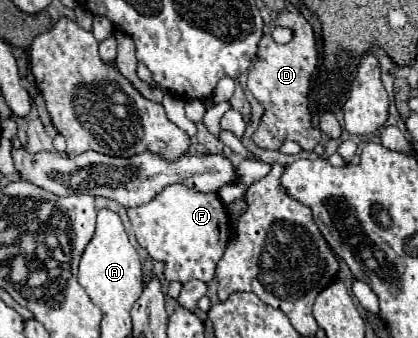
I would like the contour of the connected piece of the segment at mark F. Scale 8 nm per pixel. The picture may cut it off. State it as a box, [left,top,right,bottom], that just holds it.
[127,184,229,284]

